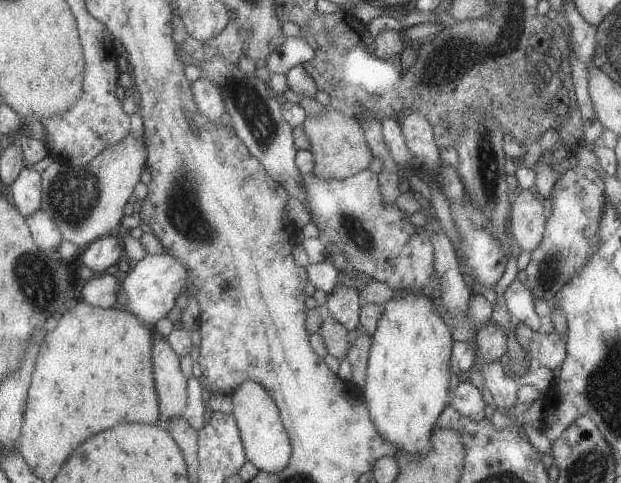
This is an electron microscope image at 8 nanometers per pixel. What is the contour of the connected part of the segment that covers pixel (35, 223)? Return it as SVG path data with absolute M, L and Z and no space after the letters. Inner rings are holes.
M39 209L35 215L27 217L26 221L33 241L40 252L44 255L53 255L58 251L63 239L55 223L53 223L53 217L49 215L48 209Z

